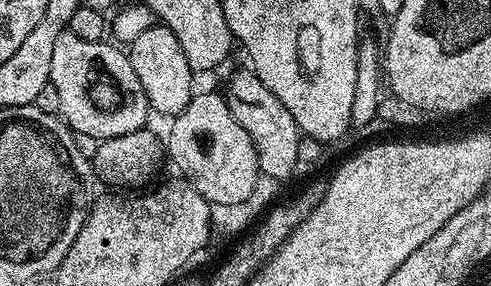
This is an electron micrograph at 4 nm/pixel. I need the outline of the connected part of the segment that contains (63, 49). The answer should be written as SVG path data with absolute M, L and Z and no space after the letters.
M66 29L55 41L49 81L59 92L60 118L78 136L100 141L133 133L149 123L151 108L147 93L139 85L135 69L131 69L128 54L112 42L83 41Z

